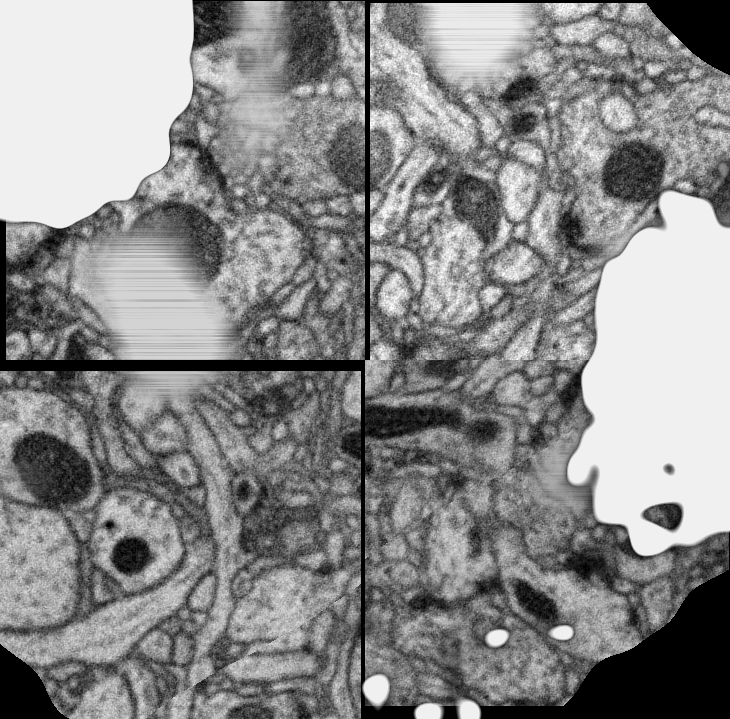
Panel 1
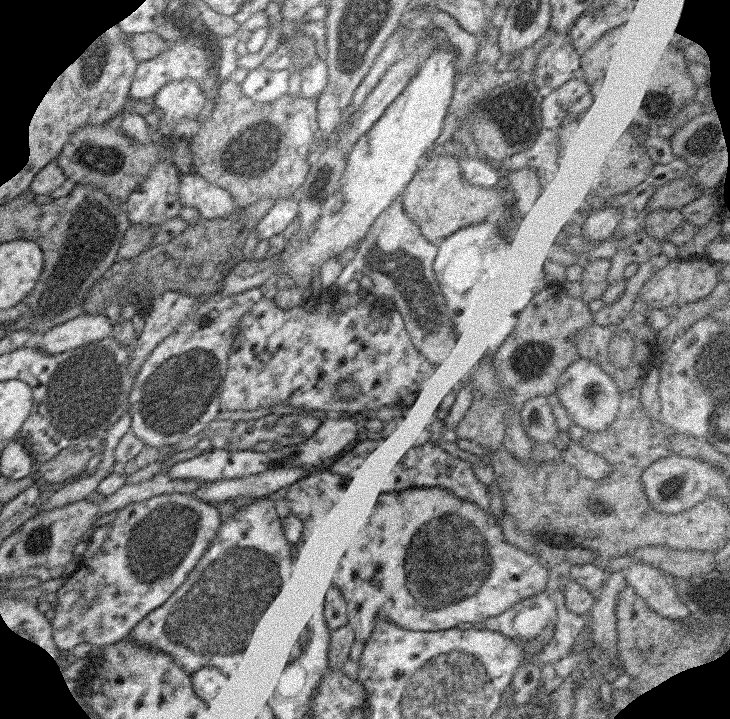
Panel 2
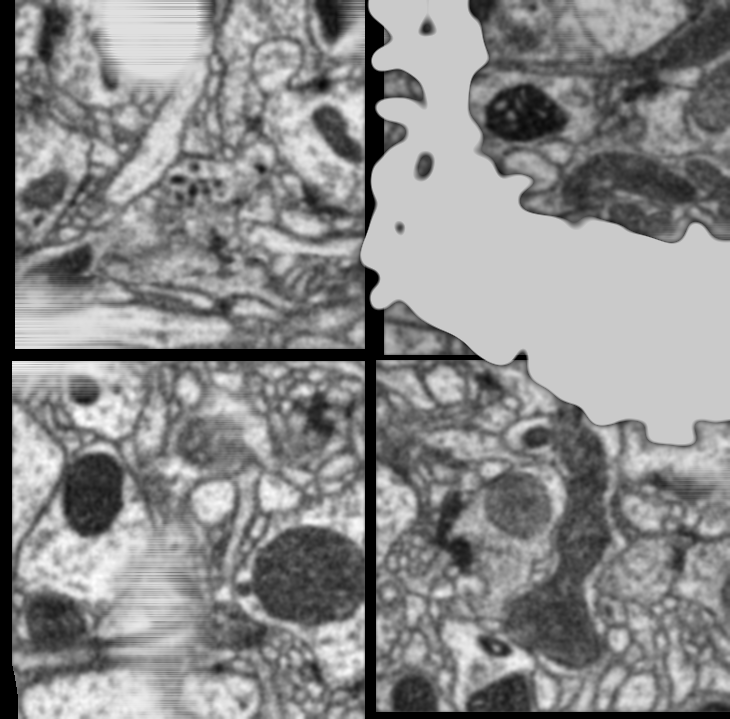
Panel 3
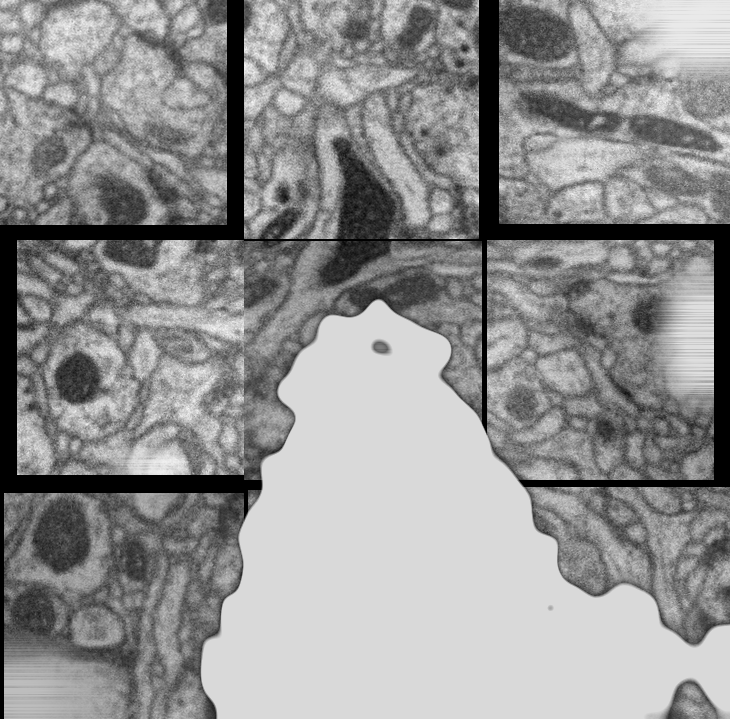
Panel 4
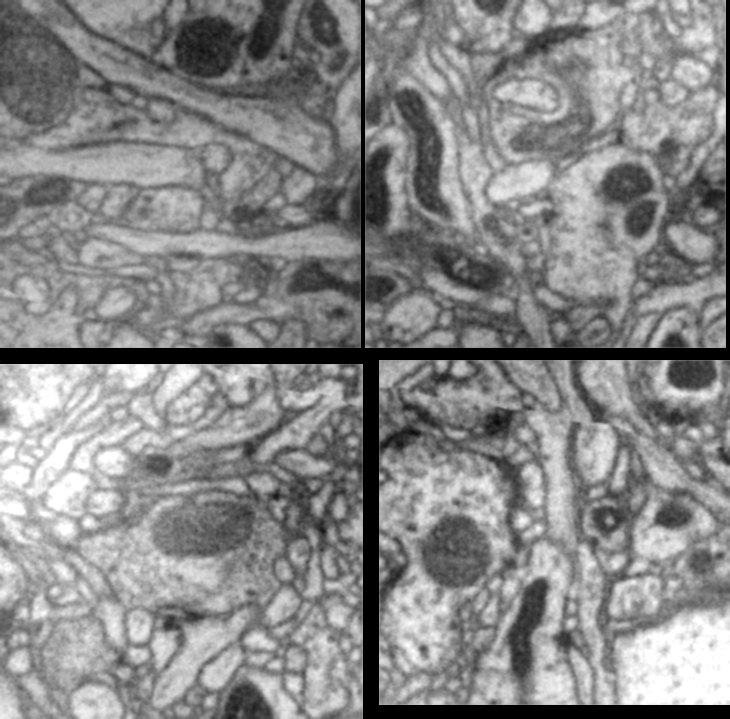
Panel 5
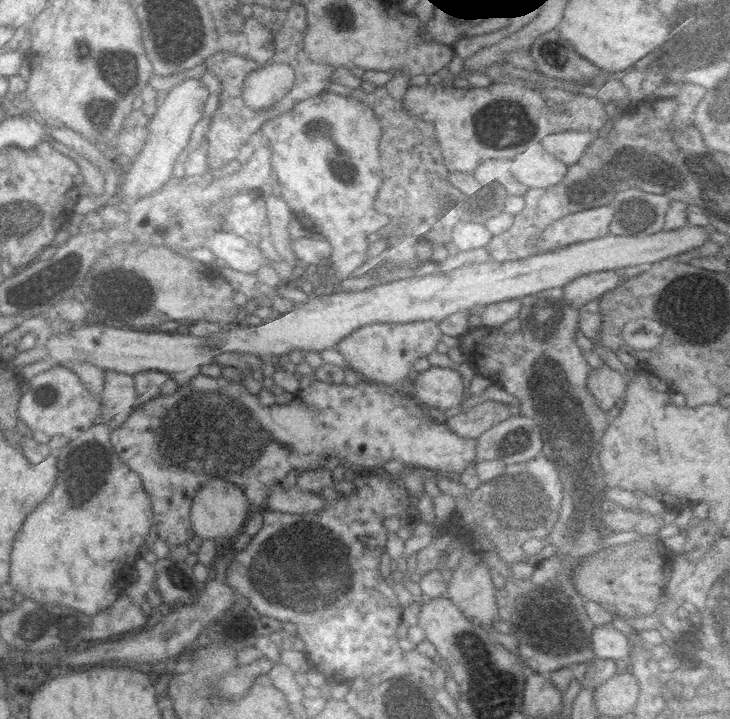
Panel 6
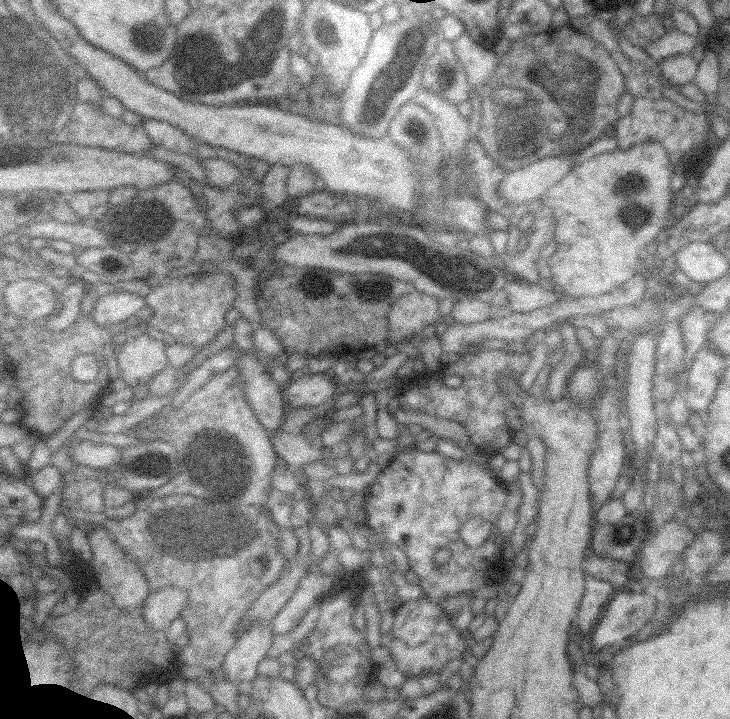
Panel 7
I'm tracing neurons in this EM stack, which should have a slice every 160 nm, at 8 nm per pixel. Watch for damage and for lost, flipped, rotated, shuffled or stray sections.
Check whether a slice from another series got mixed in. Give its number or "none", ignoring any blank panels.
2

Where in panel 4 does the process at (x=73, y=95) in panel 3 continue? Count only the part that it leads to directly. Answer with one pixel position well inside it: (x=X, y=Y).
(x=71, y=35)

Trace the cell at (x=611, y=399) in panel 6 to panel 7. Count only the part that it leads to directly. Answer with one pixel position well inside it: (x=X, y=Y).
(x=141, y=359)

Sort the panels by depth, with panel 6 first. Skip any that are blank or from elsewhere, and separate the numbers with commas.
6, 3, 1, 4, 5, 7

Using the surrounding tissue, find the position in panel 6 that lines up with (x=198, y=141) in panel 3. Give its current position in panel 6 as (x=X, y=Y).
(x=183, y=160)

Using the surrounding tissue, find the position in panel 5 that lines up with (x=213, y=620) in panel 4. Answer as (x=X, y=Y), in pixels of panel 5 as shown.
(x=523, y=589)

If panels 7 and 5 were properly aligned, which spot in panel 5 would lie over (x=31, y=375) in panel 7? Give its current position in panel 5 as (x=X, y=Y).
(x=17, y=376)

